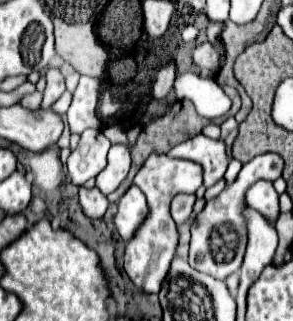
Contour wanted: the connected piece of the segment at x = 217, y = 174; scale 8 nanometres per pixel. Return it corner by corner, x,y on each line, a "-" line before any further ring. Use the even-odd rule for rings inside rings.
196,135
180,145
176,145
168,157
196,161
204,167
204,187
210,187
218,183
224,177
224,171
228,167
226,147
220,139
210,139
204,135

